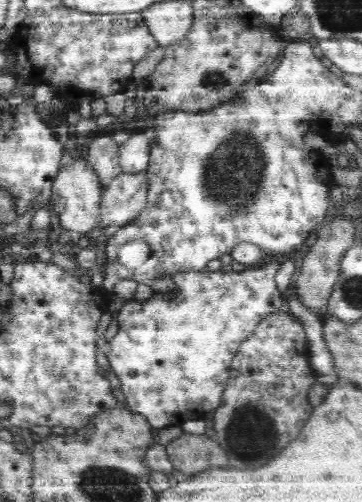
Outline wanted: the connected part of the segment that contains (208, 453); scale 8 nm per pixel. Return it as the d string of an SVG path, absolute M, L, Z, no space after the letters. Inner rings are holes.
M183 433L166 445L174 468L185 475L197 475L210 467L227 467L228 453L215 438Z

